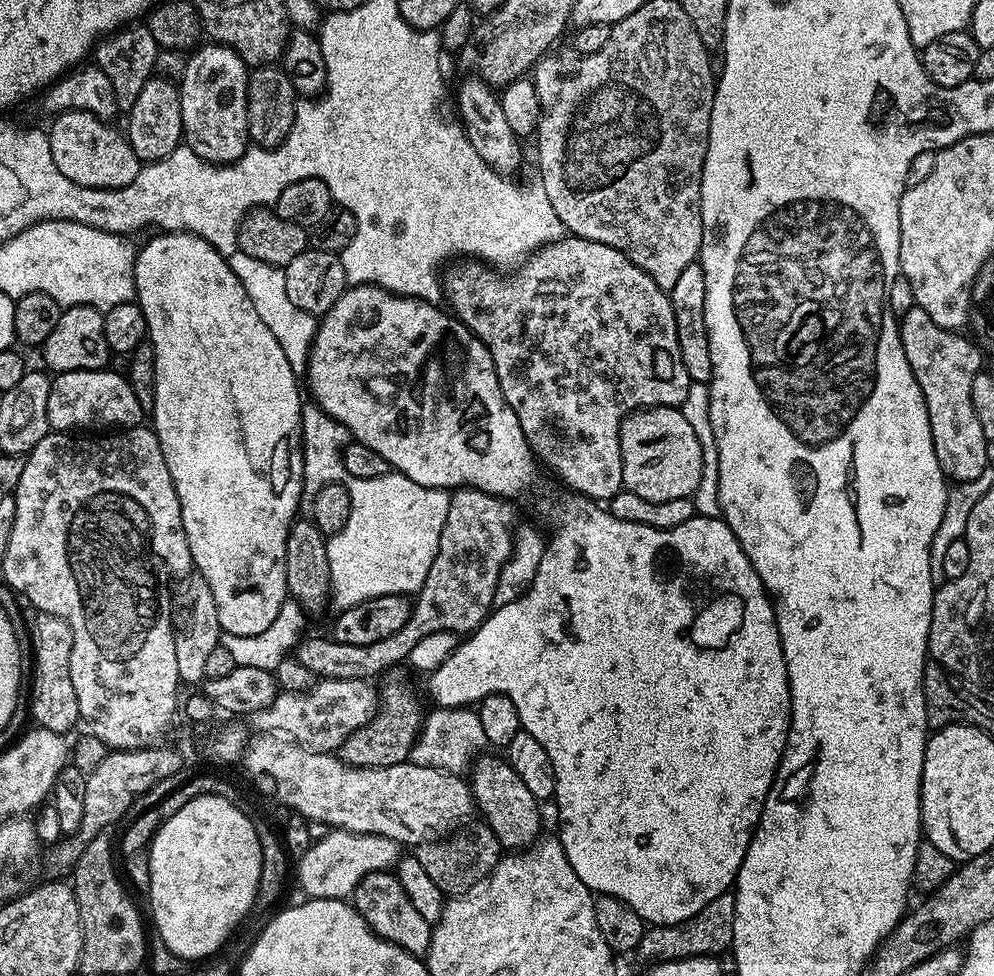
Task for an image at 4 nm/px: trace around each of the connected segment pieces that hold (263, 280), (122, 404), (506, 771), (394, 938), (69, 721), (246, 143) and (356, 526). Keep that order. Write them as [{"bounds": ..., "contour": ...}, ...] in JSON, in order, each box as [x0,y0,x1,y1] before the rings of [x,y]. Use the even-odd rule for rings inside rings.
[{"bounds":[227,250,317,374],"contour":[[[237,250],[227,262],[238,274],[238,282],[250,294],[250,302],[254,302],[254,310],[258,310],[258,318],[270,329],[272,340],[278,342],[282,354],[286,356],[289,369],[297,374],[308,371],[308,355],[316,337],[317,317],[306,310],[298,310],[294,302],[290,302],[290,294],[286,294],[286,274],[283,268],[270,266],[266,262],[258,262],[258,258],[250,258],[250,254]]]},{"bounds":[46,370,146,434],"contour":[[[74,370],[53,375],[51,382],[50,399],[46,402],[46,418],[51,431],[72,434],[77,430],[123,430],[141,427],[143,420],[140,419],[145,419],[146,414],[138,398],[134,398],[127,376],[119,376],[110,370]]]},{"bounds":[470,755,541,850],"contour":[[[481,755],[471,765],[470,787],[472,799],[478,812],[481,812],[483,823],[498,838],[501,849],[523,850],[536,843],[540,832],[541,801],[530,794],[530,789],[523,784],[522,778],[514,774],[507,759],[496,756]]]},{"bounds":[354,872,432,957],"contour":[[[375,872],[366,874],[362,882],[358,882],[354,893],[354,906],[358,914],[374,930],[374,934],[390,942],[393,948],[406,950],[412,956],[427,957],[432,941],[432,928],[425,925],[422,914],[406,898],[406,890],[402,890],[402,882],[391,872]]]},{"bounds":[30,612,80,734],"contour":[[[36,612],[36,621],[32,624],[32,704],[30,716],[35,727],[54,730],[61,734],[68,734],[80,720],[78,710],[78,694],[74,694],[74,682],[70,682],[70,650],[74,650],[74,634],[70,626],[62,618],[54,614]]]},{"bounds":[178,42,250,164],"contour":[[[215,42],[201,43],[186,59],[184,73],[178,79],[183,143],[206,162],[232,164],[250,147],[249,71],[249,65],[233,48]]]},{"bounds":[327,470,450,610],"contour":[[[389,470],[382,478],[370,478],[369,480],[359,480],[356,484],[348,486],[350,494],[350,518],[346,518],[346,526],[338,530],[338,534],[327,537],[328,542],[328,562],[330,564],[330,582],[332,583],[332,594],[330,597],[333,605],[337,609],[343,610],[350,606],[358,606],[363,600],[370,598],[382,598],[383,596],[407,596],[420,591],[421,586],[426,582],[426,574],[430,574],[430,566],[438,554],[438,538],[442,538],[442,526],[446,526],[446,514],[450,510],[450,495],[442,488],[427,488],[418,486],[418,482],[410,482],[400,472]]]}]

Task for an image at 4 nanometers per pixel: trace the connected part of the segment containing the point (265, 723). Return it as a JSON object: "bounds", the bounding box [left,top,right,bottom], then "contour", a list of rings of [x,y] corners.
{"bounds":[248,679,379,753],"contour":[[[319,679],[307,692],[277,693],[270,707],[254,711],[248,724],[260,734],[283,734],[313,752],[333,753],[350,736],[373,719],[379,708],[377,689],[358,679]]]}

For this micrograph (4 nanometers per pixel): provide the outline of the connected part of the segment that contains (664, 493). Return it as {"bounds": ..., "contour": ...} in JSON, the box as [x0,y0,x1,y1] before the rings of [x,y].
{"bounds":[620,408,706,502],"contour":[[[640,408],[629,414],[620,424],[620,449],[622,450],[623,491],[638,494],[646,502],[671,502],[674,498],[690,498],[704,482],[706,454],[694,434],[690,422],[679,408]]]}

